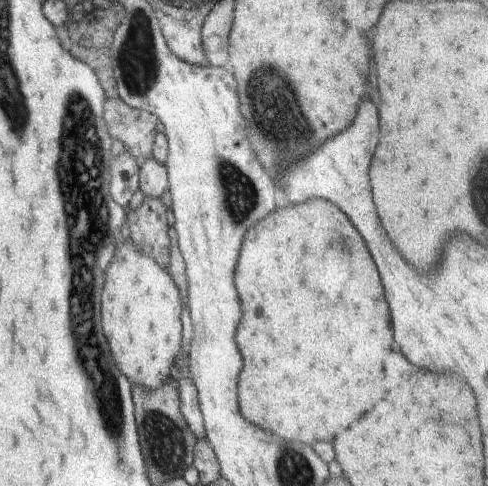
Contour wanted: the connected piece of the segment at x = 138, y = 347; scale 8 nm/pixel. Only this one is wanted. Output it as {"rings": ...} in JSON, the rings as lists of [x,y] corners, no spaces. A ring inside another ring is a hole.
{"rings":[[[134,241],[116,243],[116,254],[104,272],[101,294],[101,326],[114,362],[133,384],[154,392],[170,380],[170,368],[180,353],[183,306],[178,287],[167,270],[146,256]]]}

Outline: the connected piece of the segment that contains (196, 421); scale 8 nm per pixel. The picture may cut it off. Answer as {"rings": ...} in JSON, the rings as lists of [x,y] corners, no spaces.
{"rings":[[[179,370],[177,381],[171,380],[175,383],[180,396],[180,410],[188,423],[188,426],[192,429],[197,440],[206,439],[206,428],[204,428],[204,416],[200,410],[197,390],[192,382],[191,374],[188,374],[188,370]]]}

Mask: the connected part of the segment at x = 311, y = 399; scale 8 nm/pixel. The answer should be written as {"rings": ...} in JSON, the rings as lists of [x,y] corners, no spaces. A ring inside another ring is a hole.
{"rings":[[[312,200],[302,206],[290,206],[286,210],[278,208],[268,218],[258,220],[244,235],[235,268],[234,284],[242,306],[242,316],[235,334],[236,346],[244,362],[237,380],[238,408],[242,418],[286,442],[294,440],[312,446],[318,440],[332,440],[334,434],[342,434],[346,426],[352,426],[354,422],[358,422],[358,418],[366,416],[366,410],[370,412],[370,406],[378,402],[378,394],[386,394],[386,390],[382,390],[382,378],[374,378],[374,374],[382,374],[384,354],[390,352],[390,310],[384,298],[376,264],[372,262],[362,236],[346,218],[346,214],[342,214],[334,204],[326,200]]]}

